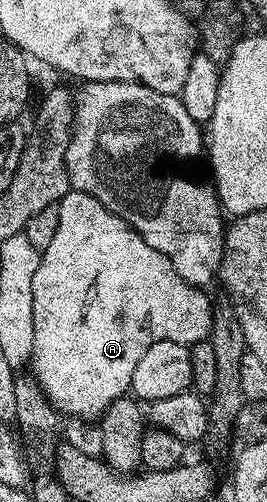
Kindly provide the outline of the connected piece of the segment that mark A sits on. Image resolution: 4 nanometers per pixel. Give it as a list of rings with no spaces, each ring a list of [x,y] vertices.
[[[70,191],[58,204],[58,231],[54,231],[50,247],[41,252],[38,271],[34,271],[34,351],[30,373],[57,414],[68,419],[96,419],[112,401],[131,390],[134,367],[154,343],[169,341],[191,347],[209,340],[214,301],[204,294],[207,292],[203,288],[186,283],[166,255],[154,251],[138,231],[102,207],[98,199]]]

